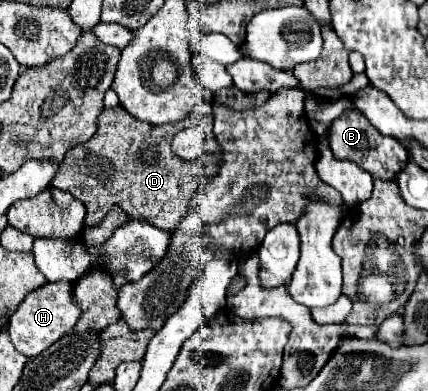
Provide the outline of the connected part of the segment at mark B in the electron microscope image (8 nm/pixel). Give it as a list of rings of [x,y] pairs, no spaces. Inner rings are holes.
[[[355,108],[345,110],[337,120],[333,120],[327,138],[335,156],[341,156],[341,160],[353,160],[361,164],[361,168],[365,168],[373,178],[379,180],[393,180],[393,176],[397,176],[397,172],[405,168],[409,158],[405,146],[399,140],[391,136],[381,136],[381,132],[377,132],[369,124],[369,120],[365,120],[365,116],[361,116],[361,112],[357,112]]]

